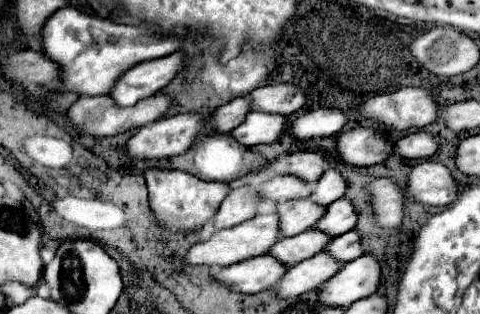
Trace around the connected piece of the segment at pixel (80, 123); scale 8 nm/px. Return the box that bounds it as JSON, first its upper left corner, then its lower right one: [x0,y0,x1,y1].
[68,93,172,137]

